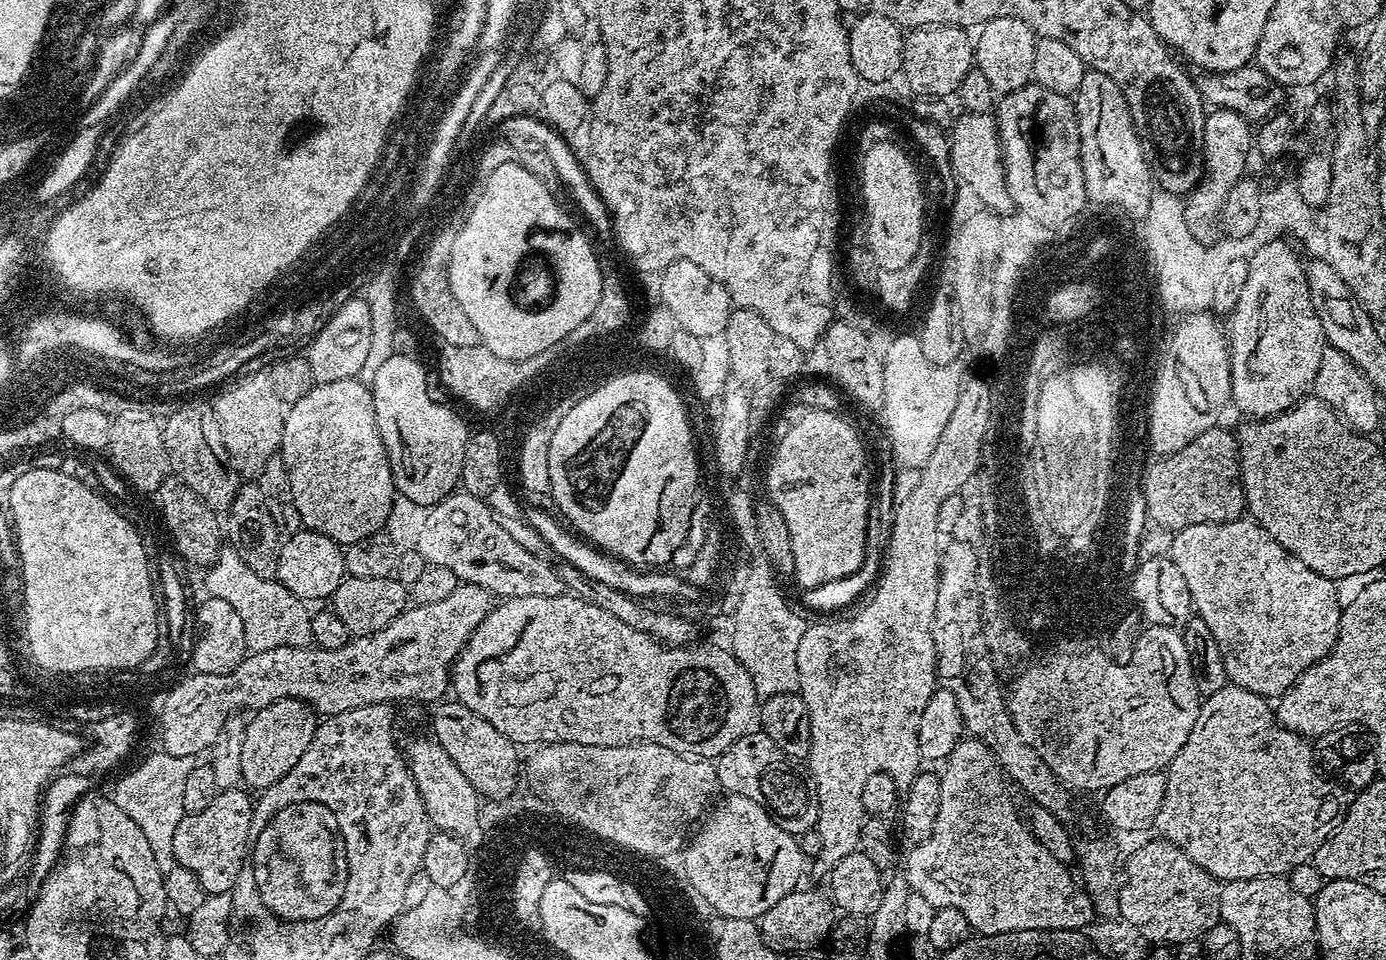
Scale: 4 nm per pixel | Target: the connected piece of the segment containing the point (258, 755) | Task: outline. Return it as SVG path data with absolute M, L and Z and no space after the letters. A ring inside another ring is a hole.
M279 700L253 716L256 717L244 728L244 737L238 740L241 778L249 789L263 790L281 780L306 754L306 746L310 746L316 733L318 716L300 700Z

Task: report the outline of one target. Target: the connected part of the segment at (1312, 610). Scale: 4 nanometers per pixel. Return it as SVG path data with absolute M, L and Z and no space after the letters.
M1241 518L1221 524L1186 526L1182 531L1176 533L1171 557L1174 566L1178 566L1178 571L1182 573L1182 579L1186 581L1186 586L1190 590L1195 615L1200 616L1202 622L1206 622L1206 626L1210 626L1210 634L1214 634L1214 642L1218 642L1218 650L1222 650L1222 662L1226 662L1226 674L1229 681L1237 684L1239 688L1245 688L1265 698L1279 698L1295 686L1297 678L1306 669L1317 664L1319 660L1325 660L1332 653L1332 647L1336 645L1336 639L1340 633L1342 611L1342 599L1340 600L1339 594L1336 593L1337 581L1327 580L1322 574L1310 570L1310 566L1306 566L1302 558L1294 558L1290 550L1286 550L1277 540L1270 538L1268 531L1255 520Z

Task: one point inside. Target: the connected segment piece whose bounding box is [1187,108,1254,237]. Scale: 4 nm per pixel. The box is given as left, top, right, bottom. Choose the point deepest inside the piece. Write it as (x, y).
(1228, 137)

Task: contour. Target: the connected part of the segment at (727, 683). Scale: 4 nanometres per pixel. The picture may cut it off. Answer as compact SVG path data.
M565 594L554 598L510 598L501 599L486 618L470 634L464 648L456 655L450 673L450 688L455 699L466 705L474 714L486 718L498 734L502 734L517 746L525 744L581 744L582 746L618 746L619 744L657 744L674 750L679 756L697 758L718 758L740 736L753 727L758 716L758 695L747 667L740 664L727 647L719 643L700 644L693 642L687 646L669 646L661 643L655 635L648 635L642 630L619 621L606 609L599 608L591 599L583 600L580 596Z

